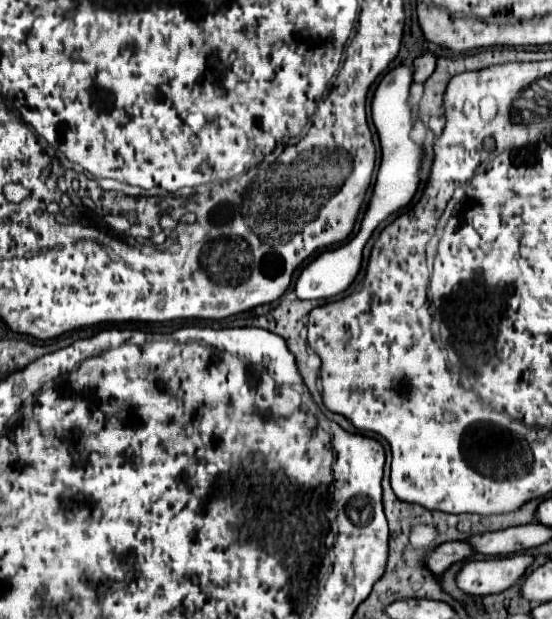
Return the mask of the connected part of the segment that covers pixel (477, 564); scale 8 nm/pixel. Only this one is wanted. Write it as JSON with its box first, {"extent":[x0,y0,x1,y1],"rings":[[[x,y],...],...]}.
{"extent":[457,555,533,595],"rings":[[[533,555],[473,559],[463,565],[457,575],[457,585],[469,595],[491,595],[513,587],[533,563]]]}

